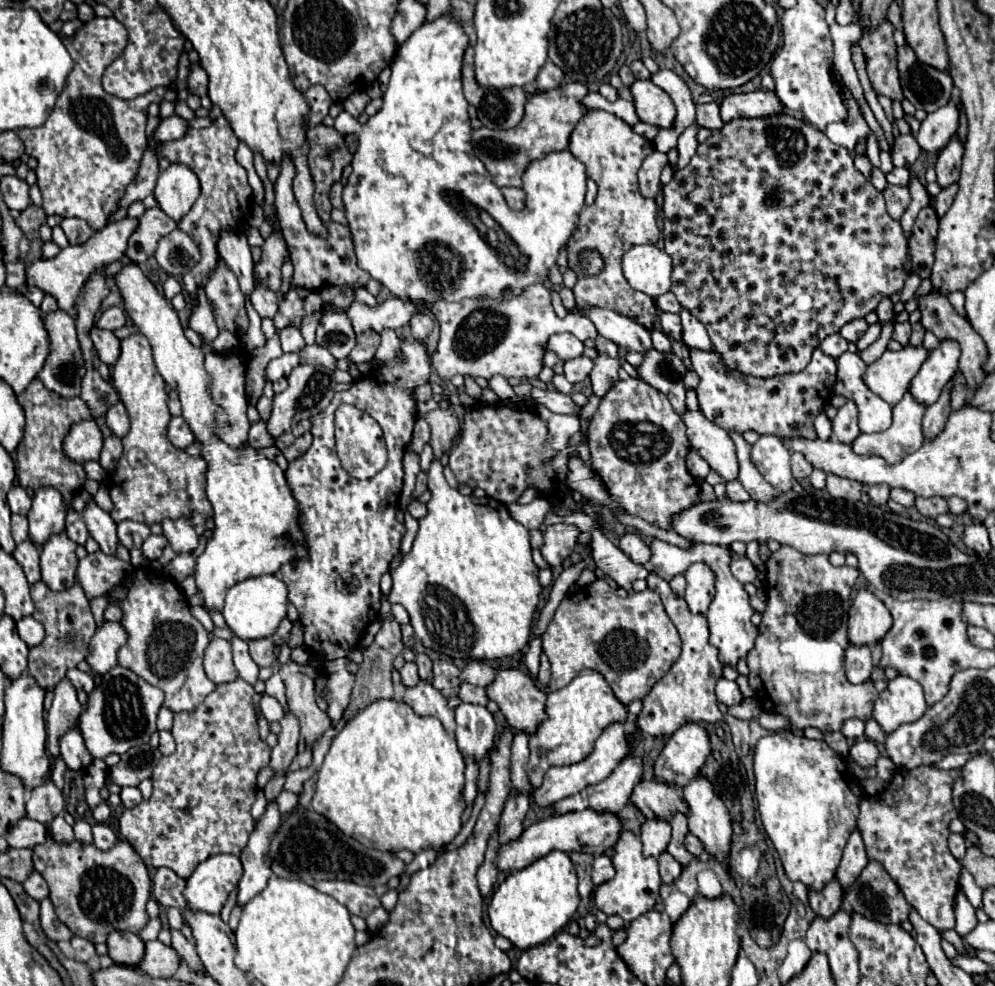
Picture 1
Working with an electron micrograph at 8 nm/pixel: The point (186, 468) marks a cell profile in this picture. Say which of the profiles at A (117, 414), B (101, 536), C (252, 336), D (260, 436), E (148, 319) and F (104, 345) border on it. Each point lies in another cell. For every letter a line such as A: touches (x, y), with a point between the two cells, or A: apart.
A: touches (128, 417)
B: touches (112, 519)
C: apart
D: apart
E: touches (153, 357)
F: touches (119, 352)

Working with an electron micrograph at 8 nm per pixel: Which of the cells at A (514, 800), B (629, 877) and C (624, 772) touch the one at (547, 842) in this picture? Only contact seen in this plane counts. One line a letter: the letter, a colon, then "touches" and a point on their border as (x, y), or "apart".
A: touches (512, 839)
B: touches (617, 838)
C: touches (587, 808)

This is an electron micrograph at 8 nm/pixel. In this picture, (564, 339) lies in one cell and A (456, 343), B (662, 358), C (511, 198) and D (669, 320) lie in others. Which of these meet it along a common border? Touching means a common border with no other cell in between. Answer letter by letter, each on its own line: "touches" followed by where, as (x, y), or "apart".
A: touches (565, 331)
B: apart
C: apart
D: apart

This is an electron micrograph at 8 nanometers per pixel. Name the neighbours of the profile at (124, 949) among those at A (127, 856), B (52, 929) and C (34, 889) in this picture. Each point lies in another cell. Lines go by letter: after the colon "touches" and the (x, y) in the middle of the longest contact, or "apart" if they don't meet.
A: touches (120, 930)
B: apart
C: apart

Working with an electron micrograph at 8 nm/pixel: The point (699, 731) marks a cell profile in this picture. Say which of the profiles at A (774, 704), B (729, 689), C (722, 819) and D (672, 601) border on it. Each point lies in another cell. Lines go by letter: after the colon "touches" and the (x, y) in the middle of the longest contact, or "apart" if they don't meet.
A: apart
B: apart
C: touches (689, 781)
D: touches (681, 725)

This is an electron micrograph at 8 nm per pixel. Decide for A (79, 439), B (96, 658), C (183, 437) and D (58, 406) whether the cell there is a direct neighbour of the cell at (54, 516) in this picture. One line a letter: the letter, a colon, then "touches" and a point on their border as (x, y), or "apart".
A: apart
B: apart
C: apart
D: touches (57, 491)

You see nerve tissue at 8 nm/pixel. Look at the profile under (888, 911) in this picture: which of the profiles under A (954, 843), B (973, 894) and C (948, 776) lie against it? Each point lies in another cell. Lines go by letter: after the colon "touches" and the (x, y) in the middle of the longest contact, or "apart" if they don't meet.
A: apart
B: apart
C: touches (892, 879)

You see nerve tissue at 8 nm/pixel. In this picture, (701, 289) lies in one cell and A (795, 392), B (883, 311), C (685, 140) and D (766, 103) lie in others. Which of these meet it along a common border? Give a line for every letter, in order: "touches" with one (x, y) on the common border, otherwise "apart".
A: touches (763, 377)
B: touches (881, 300)
C: touches (690, 159)
D: touches (754, 117)

